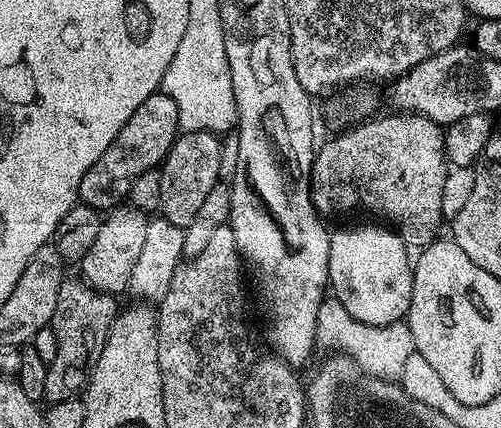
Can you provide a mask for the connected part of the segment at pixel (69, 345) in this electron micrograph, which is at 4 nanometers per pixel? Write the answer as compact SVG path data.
M65 278L59 286L58 304L51 323L57 339L57 349L55 358L47 365L45 387L45 400L49 404L71 400L84 393L95 362L103 350L106 338L109 337L109 327L119 311L119 305L113 301L116 299L110 293L101 292L90 283L77 280Z

